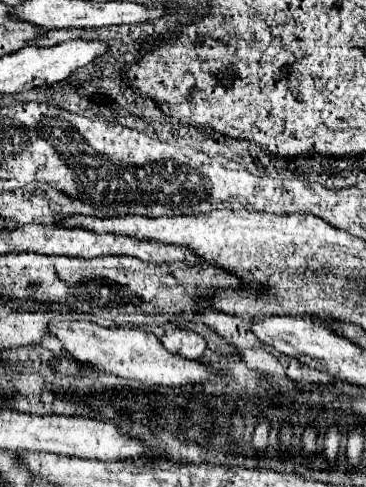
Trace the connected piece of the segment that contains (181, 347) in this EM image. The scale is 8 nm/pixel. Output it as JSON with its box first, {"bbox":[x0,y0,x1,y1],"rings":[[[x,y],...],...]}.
{"bbox":[162,327,206,359],"rings":[[[174,327],[168,329],[162,337],[162,345],[174,353],[174,355],[182,355],[188,359],[200,359],[204,349],[206,349],[206,341],[200,333],[196,333],[190,327]]]}

